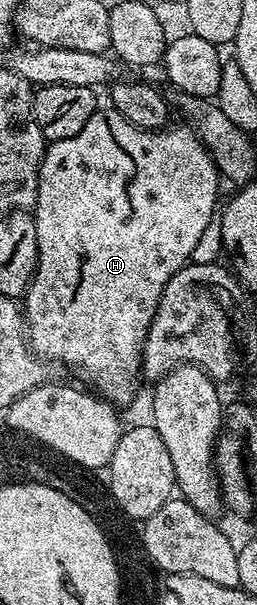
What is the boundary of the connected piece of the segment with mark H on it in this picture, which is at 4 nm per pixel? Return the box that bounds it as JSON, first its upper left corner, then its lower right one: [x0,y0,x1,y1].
[23,109,223,405]

